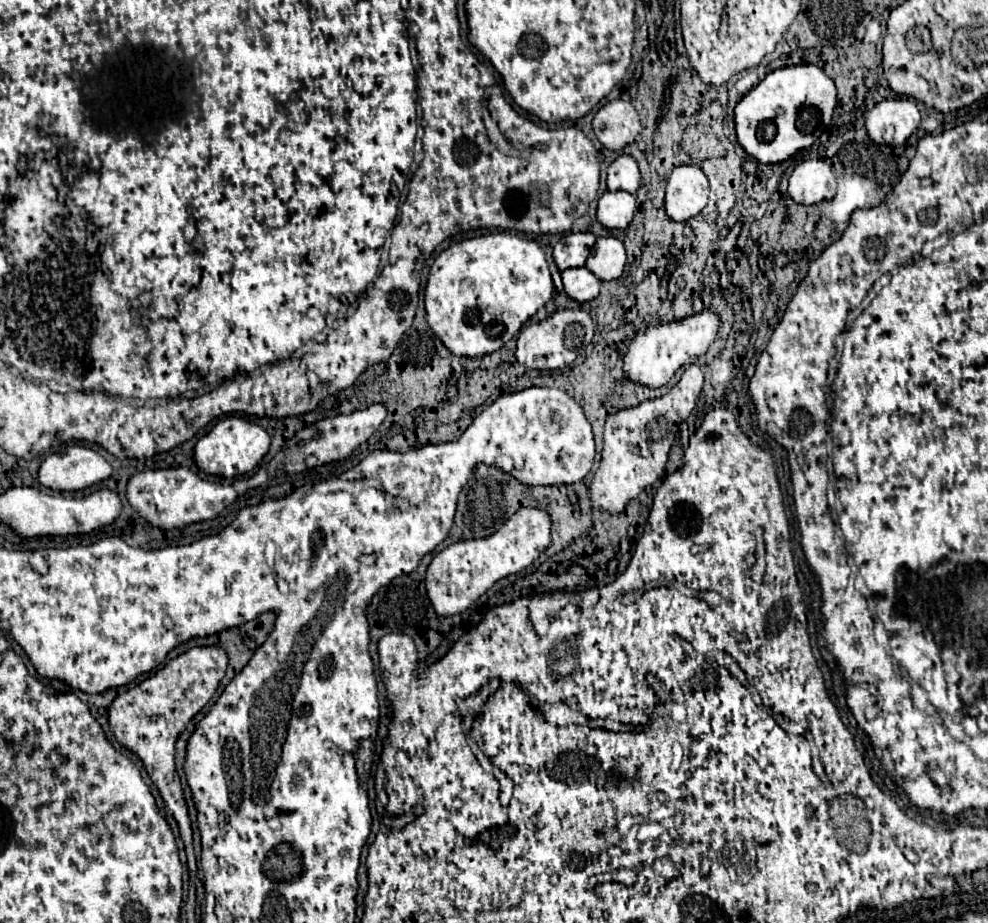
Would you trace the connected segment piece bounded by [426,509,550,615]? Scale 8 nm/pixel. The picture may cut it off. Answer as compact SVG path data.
M540 509L516 511L494 535L458 541L440 551L426 571L426 591L436 613L454 615L468 609L498 579L528 567L550 545L550 515Z

